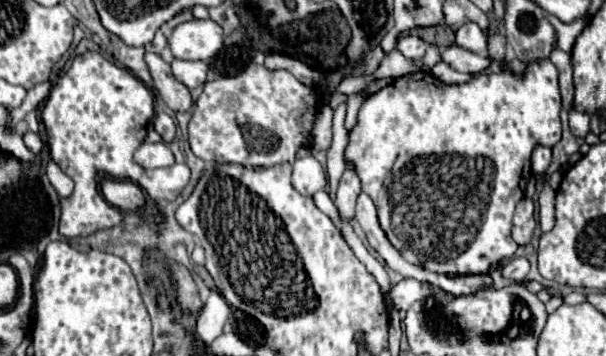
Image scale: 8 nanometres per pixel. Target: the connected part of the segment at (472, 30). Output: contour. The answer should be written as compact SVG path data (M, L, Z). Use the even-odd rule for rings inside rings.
M466 22L464 26L458 28L456 32L456 44L470 50L470 52L476 52L476 54L486 54L486 36L484 32L480 30L478 24L474 22Z

